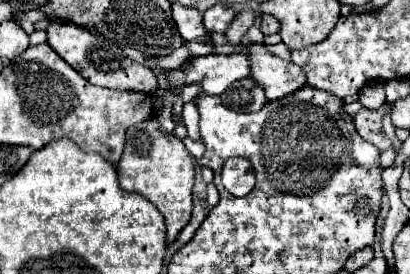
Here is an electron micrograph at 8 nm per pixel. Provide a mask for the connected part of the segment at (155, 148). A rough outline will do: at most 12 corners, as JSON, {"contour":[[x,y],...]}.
{"contour":[[149,118],[127,130],[119,184],[165,216],[191,218],[193,160]]}

